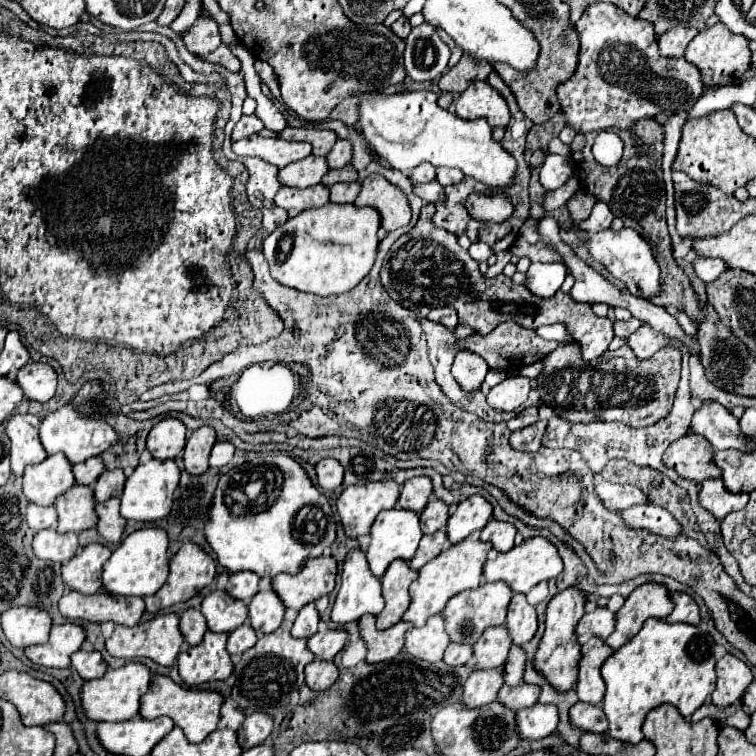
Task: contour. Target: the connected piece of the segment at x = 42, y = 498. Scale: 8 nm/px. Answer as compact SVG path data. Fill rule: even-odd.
M60 452L58 454L52 454L48 456L44 462L40 464L30 464L26 470L24 470L24 494L30 502L36 502L36 504L54 504L54 500L70 490L74 486L74 474L72 474L72 464L66 462L66 456L62 456Z

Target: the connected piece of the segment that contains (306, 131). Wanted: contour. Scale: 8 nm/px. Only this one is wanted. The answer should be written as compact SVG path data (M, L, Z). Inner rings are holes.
M286 126L280 132L280 138L284 140L306 140L312 144L312 154L326 156L330 148L336 144L338 136L334 130L318 130L318 128L290 128Z

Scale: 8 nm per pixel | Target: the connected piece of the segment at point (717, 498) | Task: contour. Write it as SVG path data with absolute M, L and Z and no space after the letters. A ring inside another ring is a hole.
M722 478L718 480L704 480L700 484L700 504L710 510L718 520L722 520L726 514L734 510L742 510L748 504L748 494L738 492L726 492L726 486L722 484Z

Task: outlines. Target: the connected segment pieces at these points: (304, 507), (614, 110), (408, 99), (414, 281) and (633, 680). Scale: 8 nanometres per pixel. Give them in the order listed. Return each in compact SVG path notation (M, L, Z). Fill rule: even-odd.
M266 454L266 456L256 456L252 462L236 466L220 476L210 508L210 518L204 530L206 530L204 532L206 540L210 542L212 550L218 556L218 562L230 572L250 570L256 572L258 576L276 576L280 572L296 574L298 570L302 570L304 560L322 556L324 550L330 548L336 540L336 518L332 514L328 498L318 492L318 486L312 484L310 476L306 474L306 470L298 460L286 454ZM254 478L266 478L266 486L256 500L240 504L238 500L228 496L228 492L240 492L240 488Z
M590 4L582 18L576 22L576 32L580 40L580 52L578 52L578 66L574 70L574 76L570 80L558 84L556 94L560 100L560 110L564 114L566 126L576 130L578 134L586 134L592 130L604 130L610 126L616 126L620 130L632 132L632 126L642 118L654 118L658 112L664 110L688 110L694 106L694 102L704 94L704 84L698 68L684 58L678 60L666 60L658 54L658 44L654 36L654 26L648 20L632 18L626 12L622 12L614 4Z
M432 90L416 92L356 92L360 98L358 122L372 150L388 160L388 164L400 172L410 174L418 164L430 162L434 168L458 168L466 176L490 186L508 188L516 180L516 160L492 138L492 126L486 118L462 120L456 114L438 106L438 96Z
M434 204L424 206L412 232L398 238L384 258L380 280L386 292L390 292L398 304L410 308L416 314L424 314L436 306L452 306L458 312L460 324L474 328L482 336L488 336L504 320L514 320L526 328L564 322L570 328L574 340L582 346L584 360L594 360L606 352L608 344L612 342L610 318L596 316L590 304L574 302L562 290L558 290L556 296L542 300L534 296L526 286L514 284L504 274L486 278L480 272L478 262L468 254L468 250L458 244L458 236L442 228L434 228L432 216Z
M650 618L642 630L616 650L602 664L602 678L606 682L606 696L602 708L608 716L608 734L616 740L638 744L646 714L668 702L674 704L684 718L690 718L714 692L714 640L712 636L692 624L670 624L666 620Z

